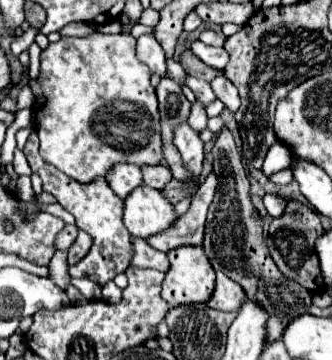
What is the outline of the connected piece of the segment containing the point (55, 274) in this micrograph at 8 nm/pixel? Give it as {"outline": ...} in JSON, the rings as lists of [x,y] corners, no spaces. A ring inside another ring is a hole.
{"outline":[[[54,253],[54,257],[52,257],[52,261],[50,261],[48,269],[50,269],[50,279],[52,279],[58,287],[66,289],[66,287],[70,285],[70,275],[68,275],[66,253]]]}

